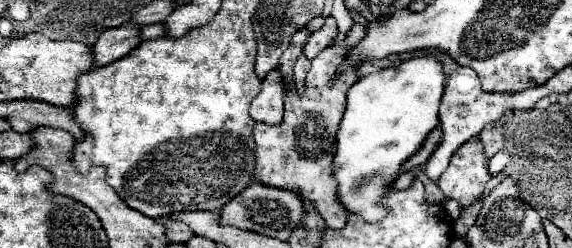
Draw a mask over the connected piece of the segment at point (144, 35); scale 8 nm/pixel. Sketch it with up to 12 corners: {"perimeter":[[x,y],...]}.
{"perimeter":[[162,24],[144,26],[140,30],[142,40],[164,36]]}

